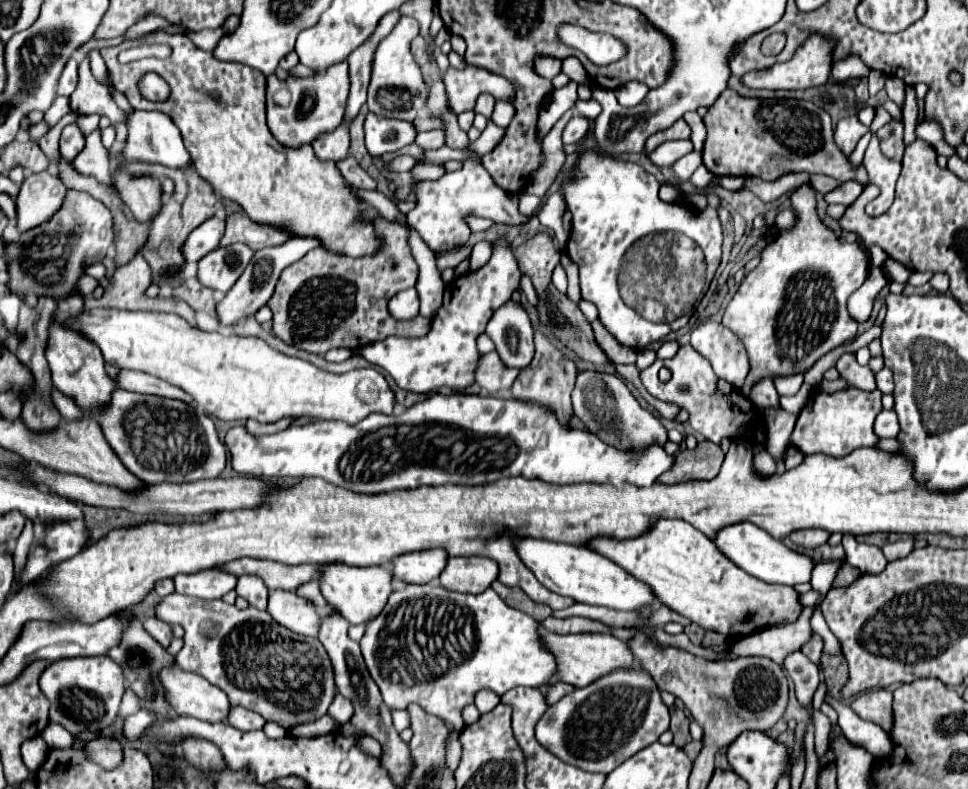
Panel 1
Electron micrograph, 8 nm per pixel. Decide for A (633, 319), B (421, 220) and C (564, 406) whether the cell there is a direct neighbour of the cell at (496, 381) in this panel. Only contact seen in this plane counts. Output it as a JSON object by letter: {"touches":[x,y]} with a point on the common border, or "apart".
{"A":"apart","B":"apart","C":{"touches":[514,380]}}

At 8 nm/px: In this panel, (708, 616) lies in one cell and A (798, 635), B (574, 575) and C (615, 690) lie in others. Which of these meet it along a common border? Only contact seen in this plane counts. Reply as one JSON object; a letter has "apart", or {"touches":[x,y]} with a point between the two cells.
{"A":{"touches":[755,631]},"B":{"touches":[624,571]},"C":"apart"}

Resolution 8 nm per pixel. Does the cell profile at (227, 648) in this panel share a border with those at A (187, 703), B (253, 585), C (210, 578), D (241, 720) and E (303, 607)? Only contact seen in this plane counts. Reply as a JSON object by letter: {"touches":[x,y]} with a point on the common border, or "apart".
{"A":{"touches":[207,680]},"B":{"touches":[256,608]},"C":{"touches":[198,597]},"D":{"touches":[251,710]},"E":{"touches":[287,627]}}

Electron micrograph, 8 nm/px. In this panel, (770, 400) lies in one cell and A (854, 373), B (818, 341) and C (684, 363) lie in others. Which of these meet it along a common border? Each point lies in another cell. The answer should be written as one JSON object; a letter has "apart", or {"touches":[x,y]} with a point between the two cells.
{"A":"apart","B":{"touches":[757,381]},"C":{"touches":[753,403]}}

